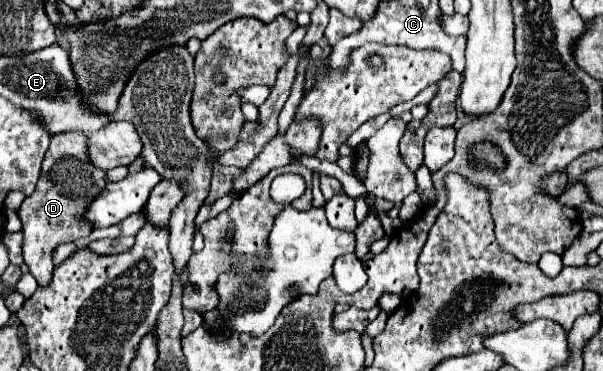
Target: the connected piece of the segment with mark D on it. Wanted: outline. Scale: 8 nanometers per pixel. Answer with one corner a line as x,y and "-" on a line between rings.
77,130
53,134
43,160
39,184
35,192
27,196
17,210
23,224
23,258
39,286
47,286
47,282
51,282
51,274
55,270
53,250
59,244
83,238
93,230
93,226
85,222
81,214
103,188
105,172
89,162
87,136
79,134

